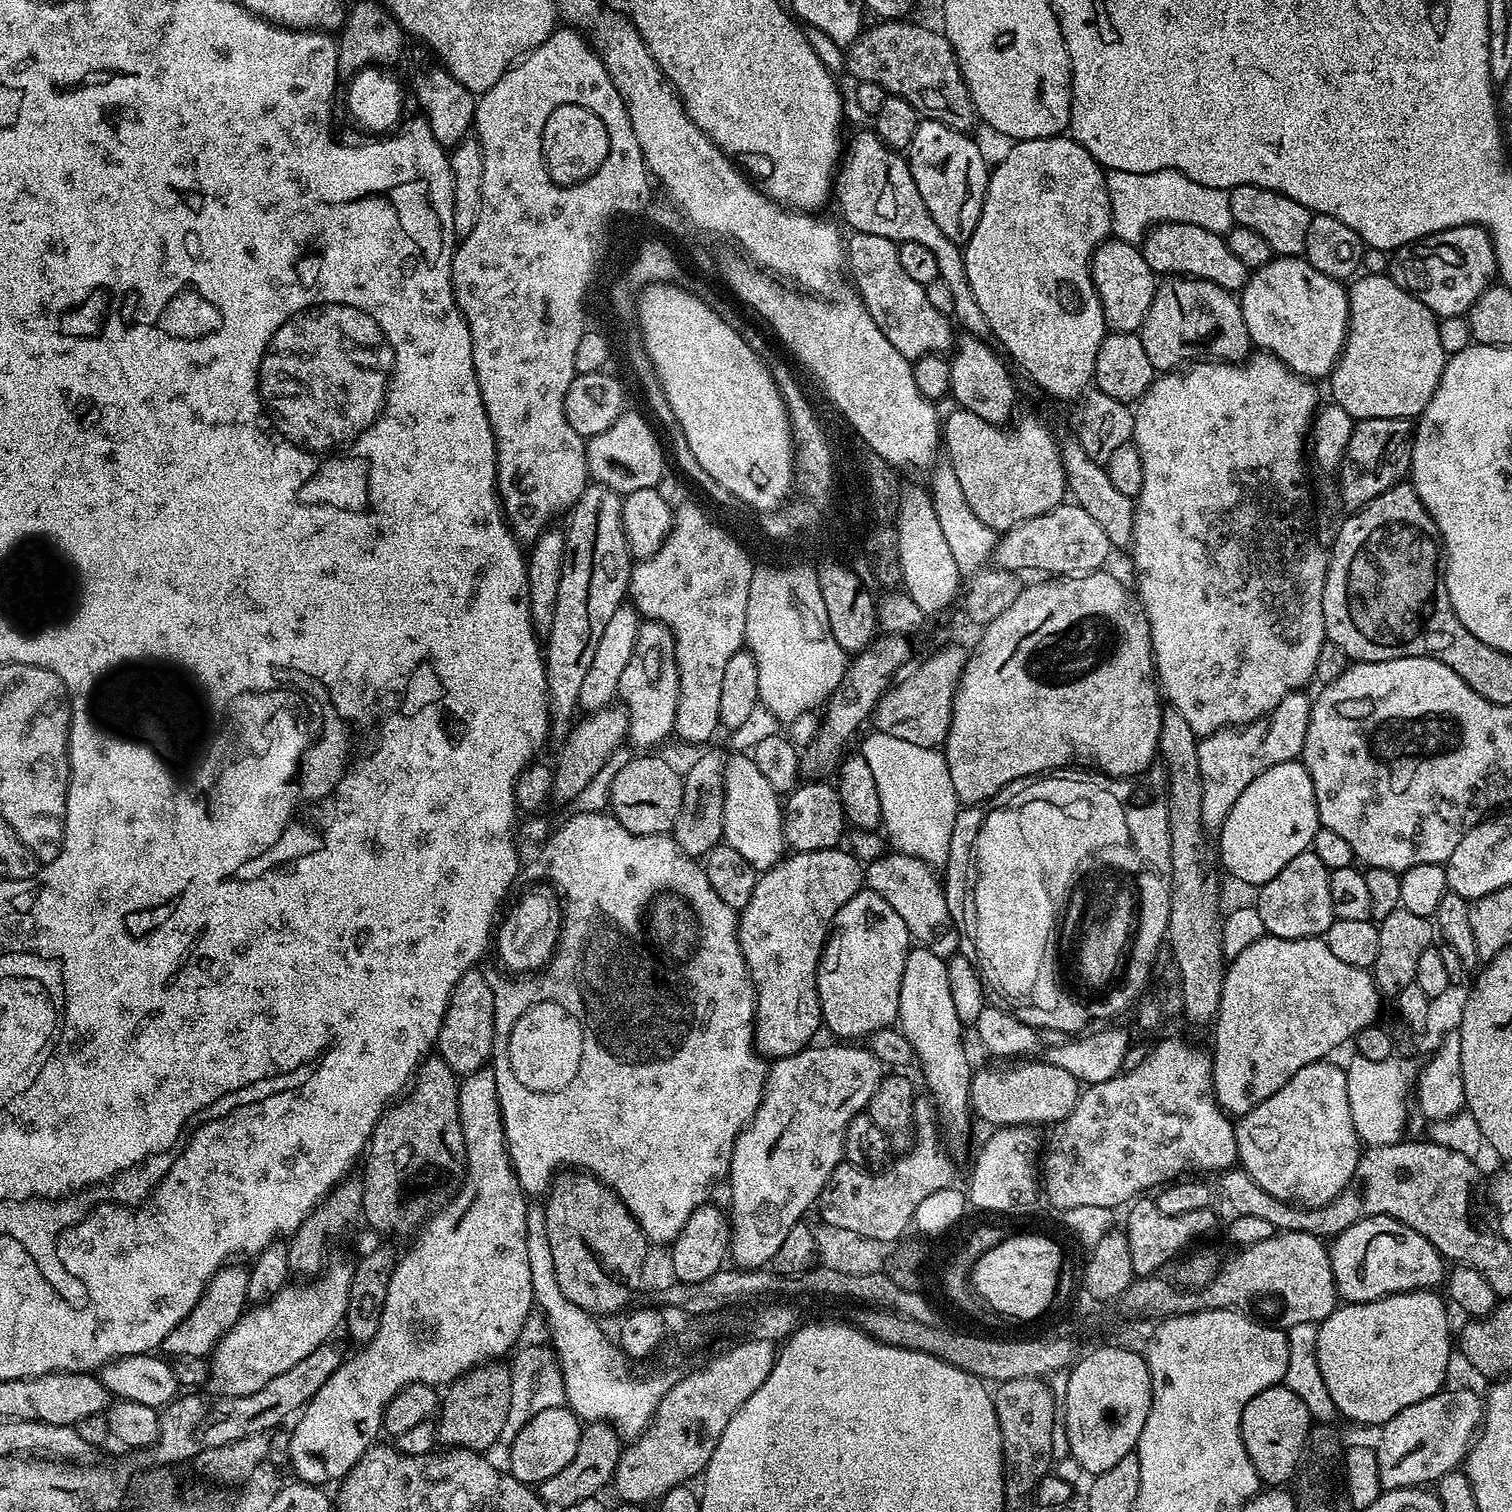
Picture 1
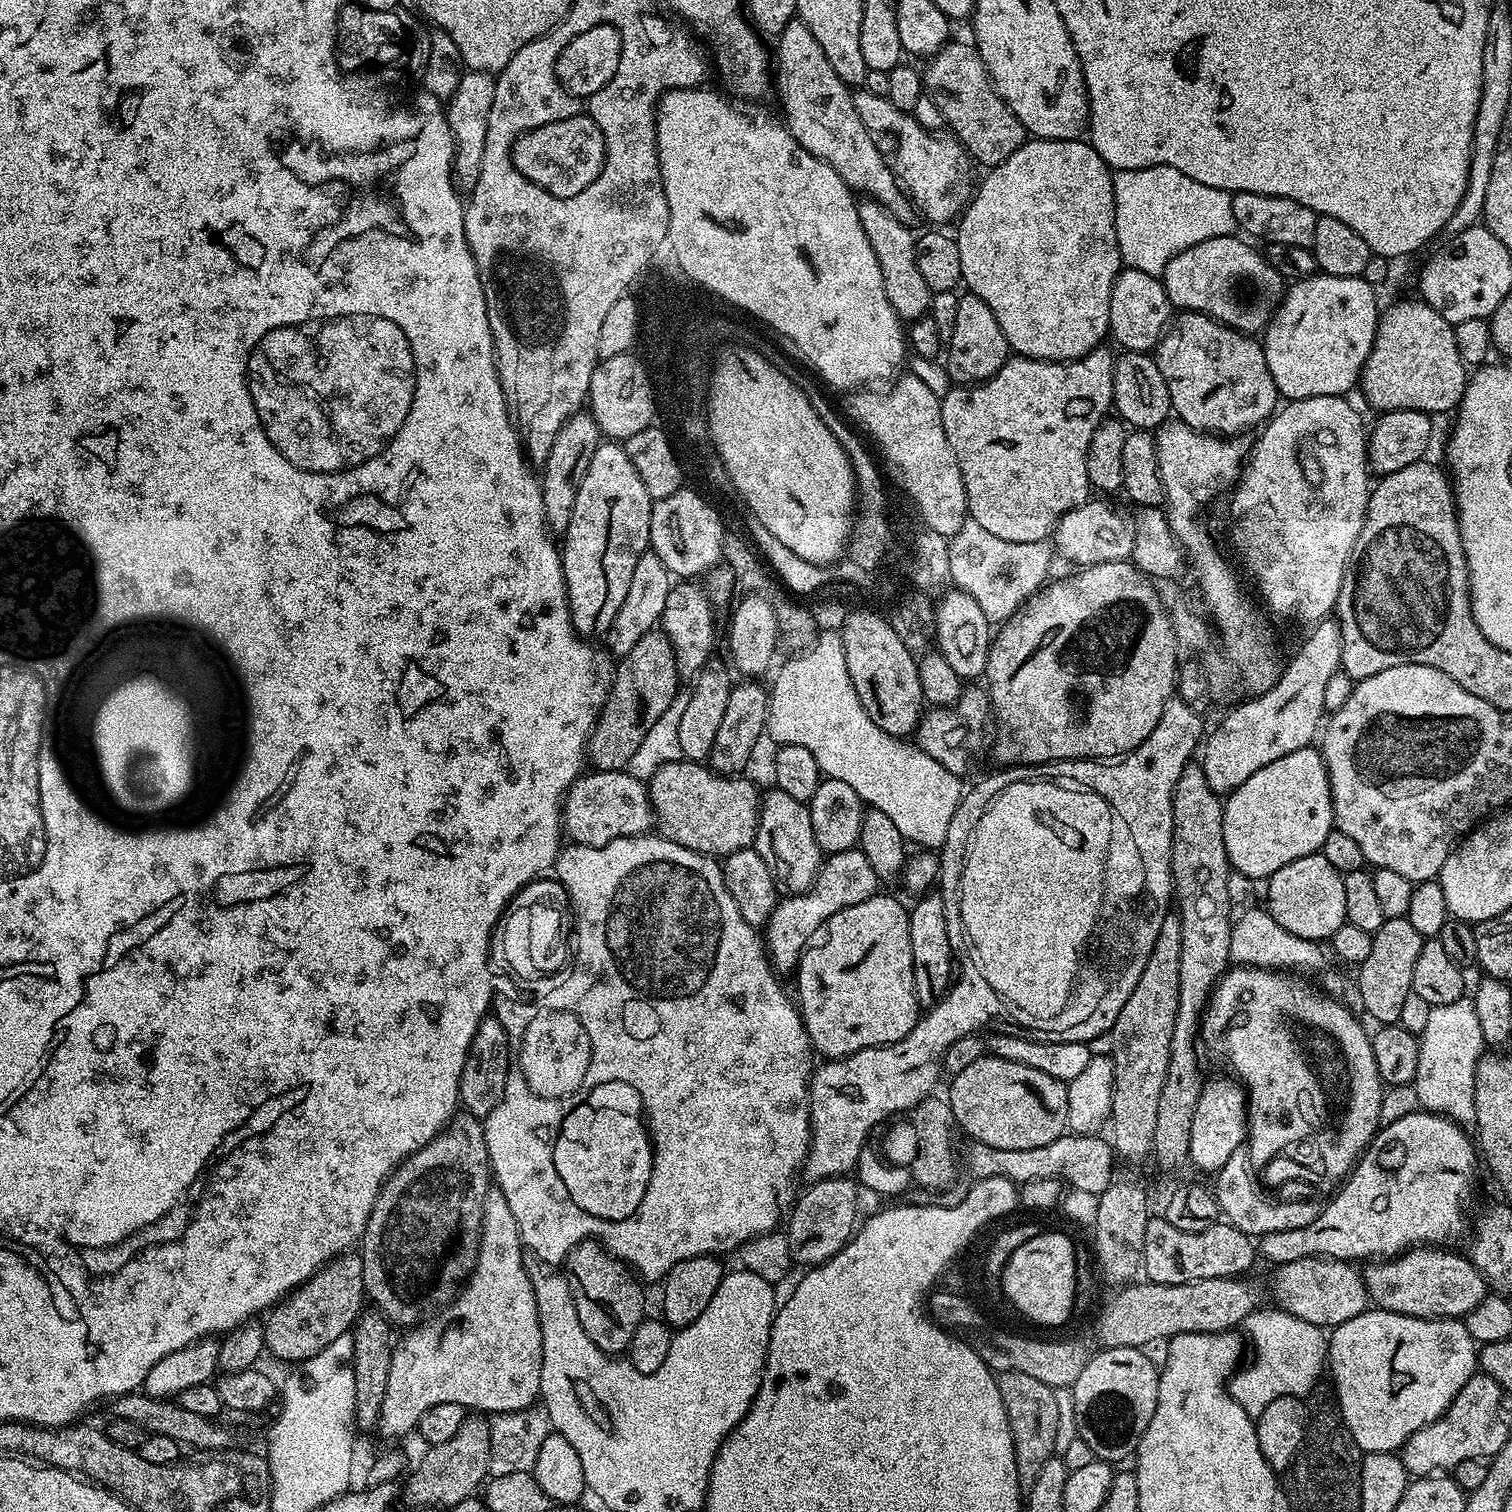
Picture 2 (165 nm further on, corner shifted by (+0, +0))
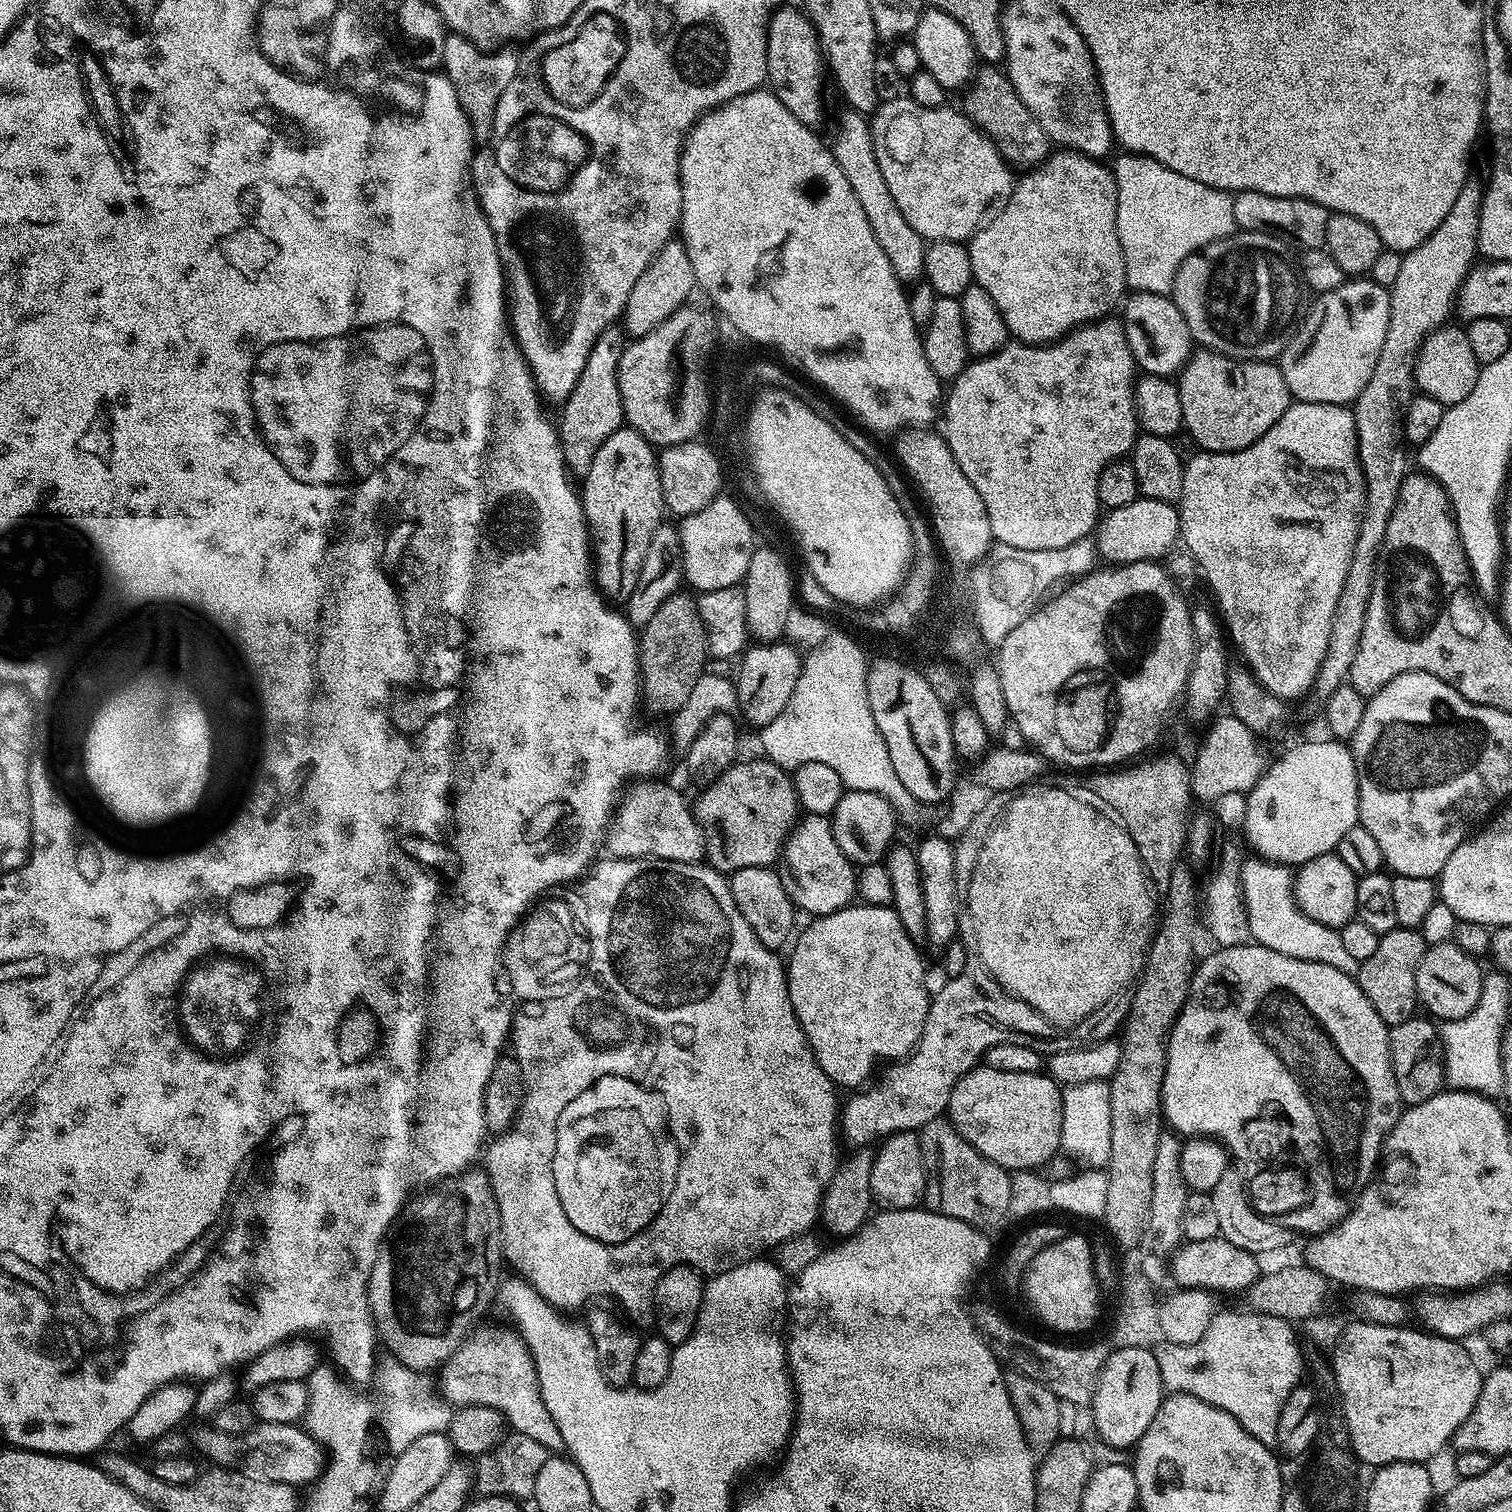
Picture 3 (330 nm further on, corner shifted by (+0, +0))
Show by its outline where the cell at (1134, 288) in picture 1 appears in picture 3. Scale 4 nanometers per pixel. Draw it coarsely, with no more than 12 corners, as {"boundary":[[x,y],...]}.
{"boundary":[[1171,295],[1127,297],[1137,369],[1175,377],[1194,341]]}

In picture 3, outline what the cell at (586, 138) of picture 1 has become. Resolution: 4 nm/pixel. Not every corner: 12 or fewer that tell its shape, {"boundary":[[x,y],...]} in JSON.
{"boundary":[[548,115],[507,129],[506,178],[555,192],[588,157],[579,129]]}

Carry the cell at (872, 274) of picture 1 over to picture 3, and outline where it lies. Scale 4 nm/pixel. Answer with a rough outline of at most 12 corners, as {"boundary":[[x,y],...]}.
{"boundary":[[836,116],[830,147],[901,282],[924,272],[906,222],[874,154],[871,123]]}

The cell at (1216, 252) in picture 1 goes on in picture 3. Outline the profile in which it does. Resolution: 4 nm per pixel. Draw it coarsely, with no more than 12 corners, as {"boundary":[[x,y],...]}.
{"boundary":[[1278,236],[1185,258],[1170,295],[1201,349],[1284,355],[1310,289]]}

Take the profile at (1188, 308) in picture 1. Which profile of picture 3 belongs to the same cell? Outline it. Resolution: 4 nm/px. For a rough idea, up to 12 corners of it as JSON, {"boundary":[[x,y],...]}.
{"boundary":[[1193,351],[1178,376],[1197,449],[1262,438],[1290,393],[1280,365]]}

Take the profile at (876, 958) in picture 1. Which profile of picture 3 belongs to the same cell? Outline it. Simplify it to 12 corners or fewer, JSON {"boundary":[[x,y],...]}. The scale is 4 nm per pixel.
{"boundary":[[891,906],[815,917],[790,1002],[841,1089],[920,1040],[924,960]]}

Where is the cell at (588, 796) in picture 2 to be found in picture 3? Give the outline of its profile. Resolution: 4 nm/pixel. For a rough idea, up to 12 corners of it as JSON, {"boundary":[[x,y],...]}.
{"boundary":[[635,783],[614,814],[613,859],[701,863],[707,840],[674,788]]}

